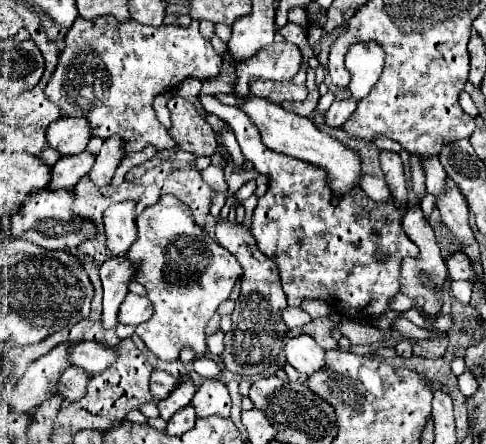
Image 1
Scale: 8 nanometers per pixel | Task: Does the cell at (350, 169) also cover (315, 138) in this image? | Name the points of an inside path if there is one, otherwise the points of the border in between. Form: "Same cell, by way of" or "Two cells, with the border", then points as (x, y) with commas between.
Same cell, by way of (331, 150)

